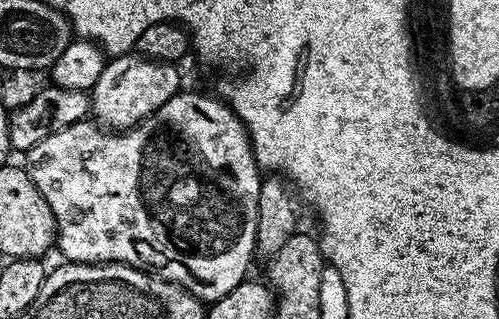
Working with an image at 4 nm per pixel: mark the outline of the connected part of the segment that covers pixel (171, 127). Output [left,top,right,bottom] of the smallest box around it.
[24,90,264,302]

